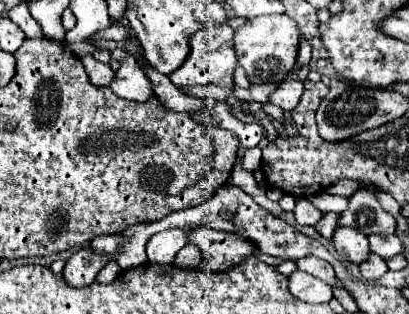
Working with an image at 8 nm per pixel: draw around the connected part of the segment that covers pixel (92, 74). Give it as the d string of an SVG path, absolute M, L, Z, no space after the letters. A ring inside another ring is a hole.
M83 55L81 63L83 63L83 67L85 67L85 71L87 71L87 75L89 75L89 79L91 79L93 85L105 87L113 79L113 69L109 65L99 63L93 55Z

